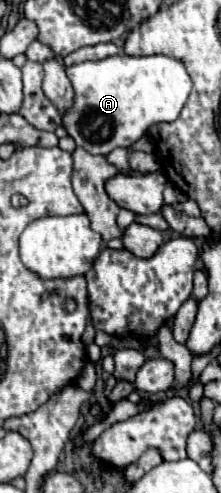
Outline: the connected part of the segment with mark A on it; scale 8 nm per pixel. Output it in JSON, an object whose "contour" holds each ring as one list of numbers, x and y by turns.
{"contour":[[116,55,100,61,84,61,66,67,74,89,74,103,64,111,62,127,78,147,92,155,108,155,116,147,134,145,150,125,174,121,192,89,190,75,182,61,150,55]]}

